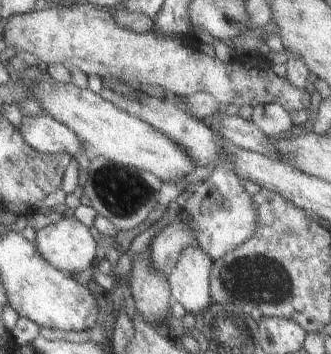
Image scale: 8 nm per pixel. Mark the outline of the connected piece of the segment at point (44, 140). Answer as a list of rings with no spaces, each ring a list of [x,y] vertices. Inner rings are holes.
[[[47,114],[21,116],[16,128],[21,139],[35,151],[65,152],[71,156],[81,151],[81,145],[75,133]]]

